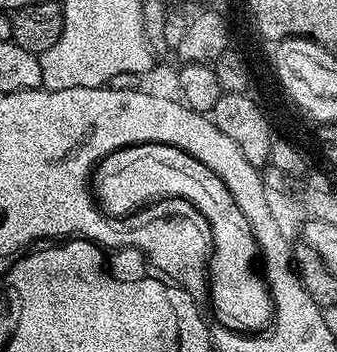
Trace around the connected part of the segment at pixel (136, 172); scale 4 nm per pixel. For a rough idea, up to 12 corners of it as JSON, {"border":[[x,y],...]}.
{"border":[[126,145],[90,188],[109,217],[188,201],[213,233],[215,324],[259,334],[272,290],[229,182],[177,145]]}

